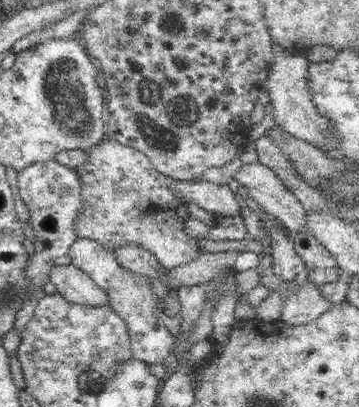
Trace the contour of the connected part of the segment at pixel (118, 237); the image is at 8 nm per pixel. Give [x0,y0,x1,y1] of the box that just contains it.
[74,135,199,271]

